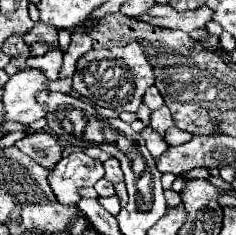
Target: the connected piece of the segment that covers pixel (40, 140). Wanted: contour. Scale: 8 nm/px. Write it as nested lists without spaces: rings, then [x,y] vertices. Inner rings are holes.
[[[34,132],[24,136],[22,140],[16,142],[16,146],[28,154],[32,160],[36,160],[40,166],[46,166],[48,170],[52,170],[58,162],[58,158],[62,158],[62,146],[58,144],[58,140],[48,134],[48,132]]]

